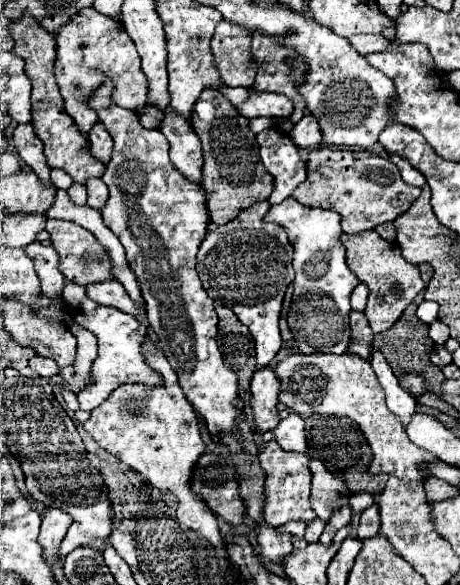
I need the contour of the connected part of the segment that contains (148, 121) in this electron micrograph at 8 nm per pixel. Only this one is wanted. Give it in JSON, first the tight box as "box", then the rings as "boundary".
{"box":[136,105,162,129],"boundary":[[[150,105],[136,109],[136,115],[138,115],[142,127],[146,127],[146,129],[158,129],[160,123],[162,123],[162,113],[156,107],[150,107]]]}

